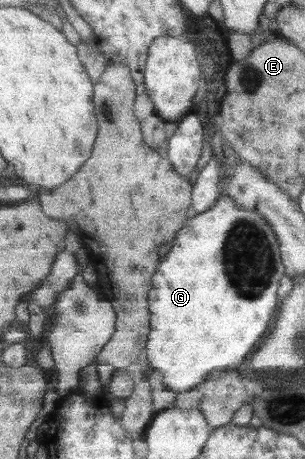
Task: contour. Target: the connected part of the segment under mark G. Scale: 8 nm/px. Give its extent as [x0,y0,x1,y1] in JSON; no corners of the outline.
[144,195,286,393]

